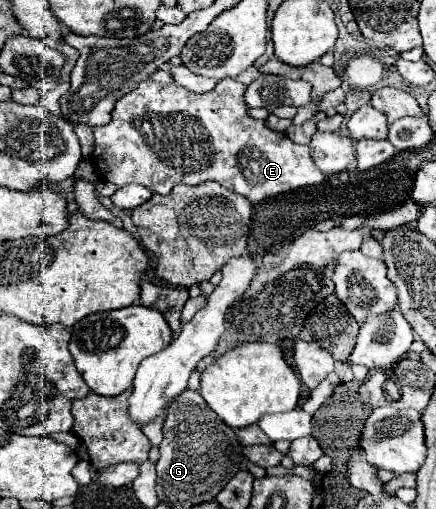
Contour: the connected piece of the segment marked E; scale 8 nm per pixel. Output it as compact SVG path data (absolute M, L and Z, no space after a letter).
M146 80L134 92L116 102L112 120L106 126L93 128L93 134L96 150L92 155L100 160L94 163L102 170L102 176L118 188L126 184L142 184L154 194L168 194L176 184L196 186L214 180L248 198L250 202L260 202L288 190L316 186L324 180L322 172L312 162L308 146L294 144L286 134L270 130L264 120L254 120L248 114L248 106L244 102L244 84L236 80L222 80L212 92L206 94L188 92L174 82L158 84Z

